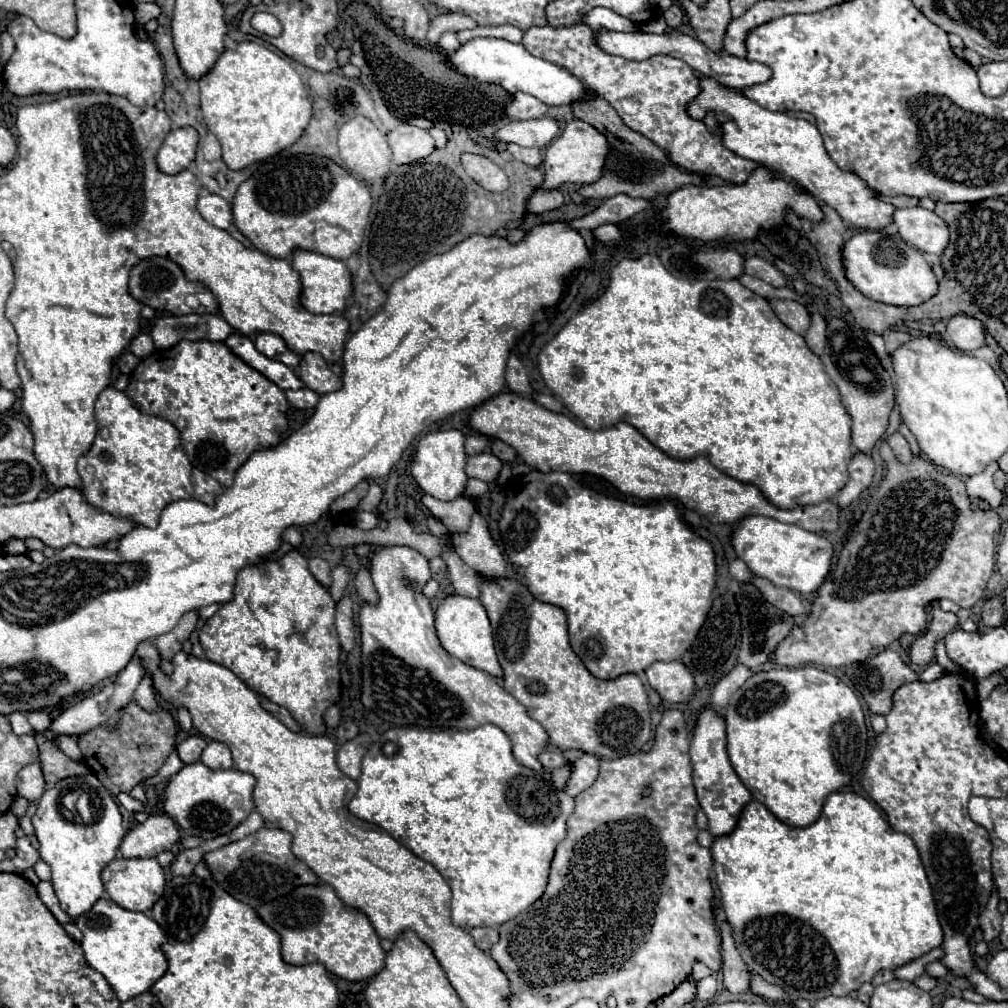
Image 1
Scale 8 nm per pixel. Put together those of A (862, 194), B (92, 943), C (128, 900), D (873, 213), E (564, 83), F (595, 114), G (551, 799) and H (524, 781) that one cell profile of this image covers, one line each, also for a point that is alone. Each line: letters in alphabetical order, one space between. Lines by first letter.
A D
B
C
E
F
G H

